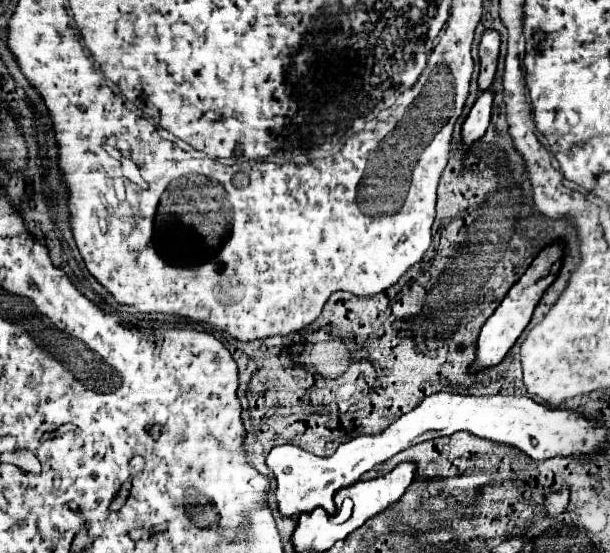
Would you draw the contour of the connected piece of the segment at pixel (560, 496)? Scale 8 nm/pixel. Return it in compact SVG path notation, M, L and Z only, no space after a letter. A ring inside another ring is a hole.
M565 487L563 491L559 493L551 493L547 497L547 505L545 505L545 511L549 511L551 515L557 515L561 511L565 511L565 505L567 505L567 495L569 495L569 489Z

